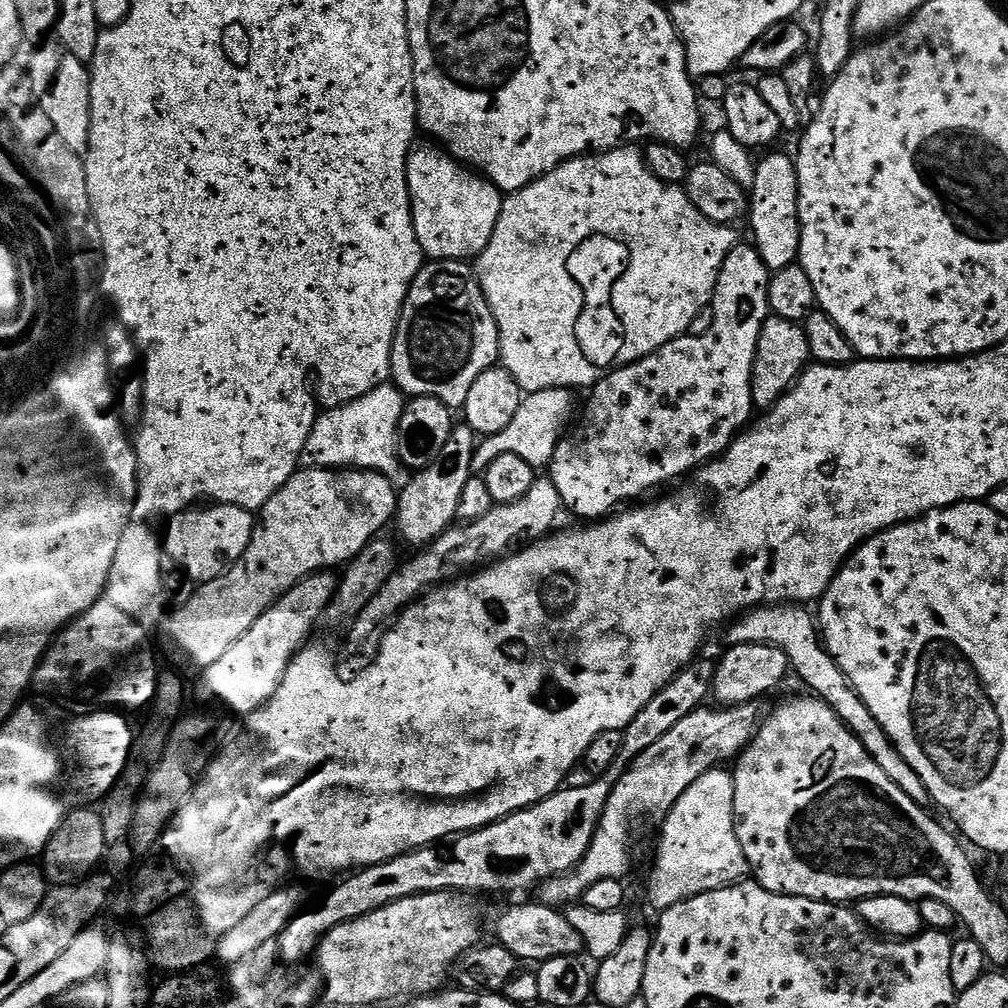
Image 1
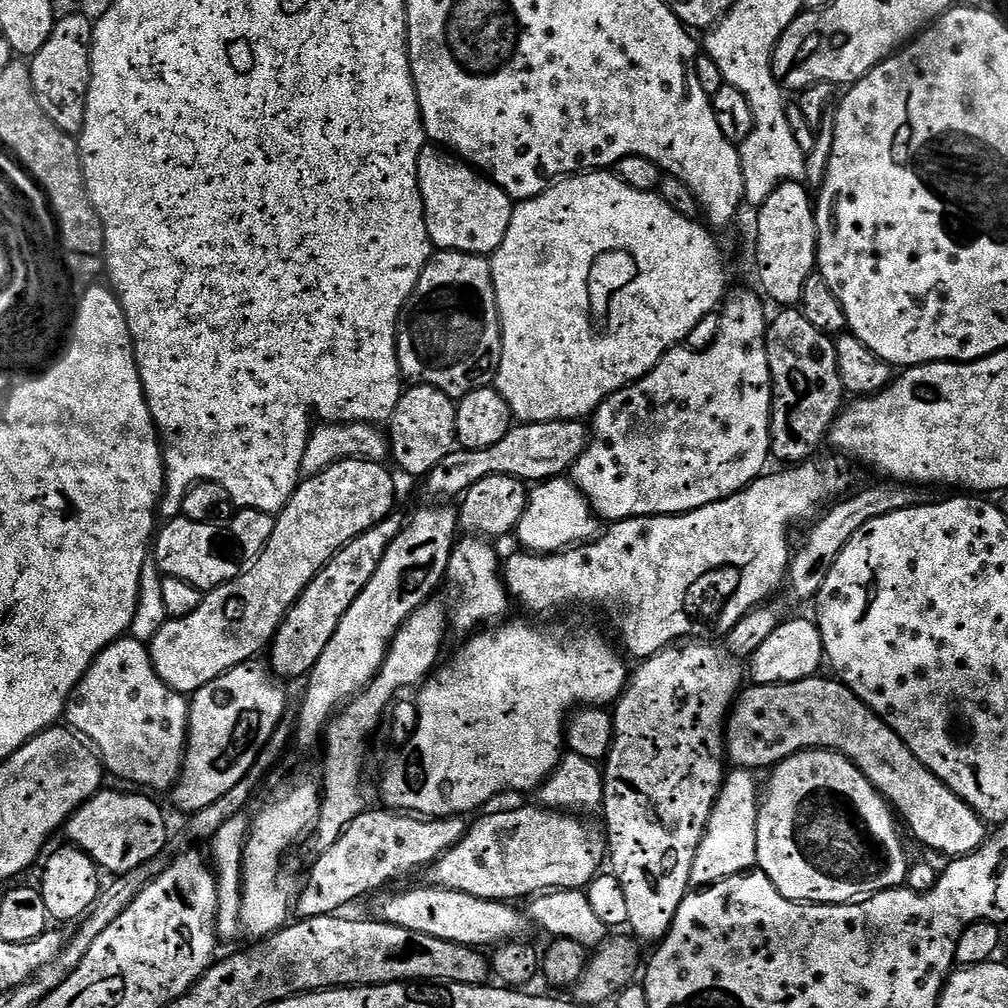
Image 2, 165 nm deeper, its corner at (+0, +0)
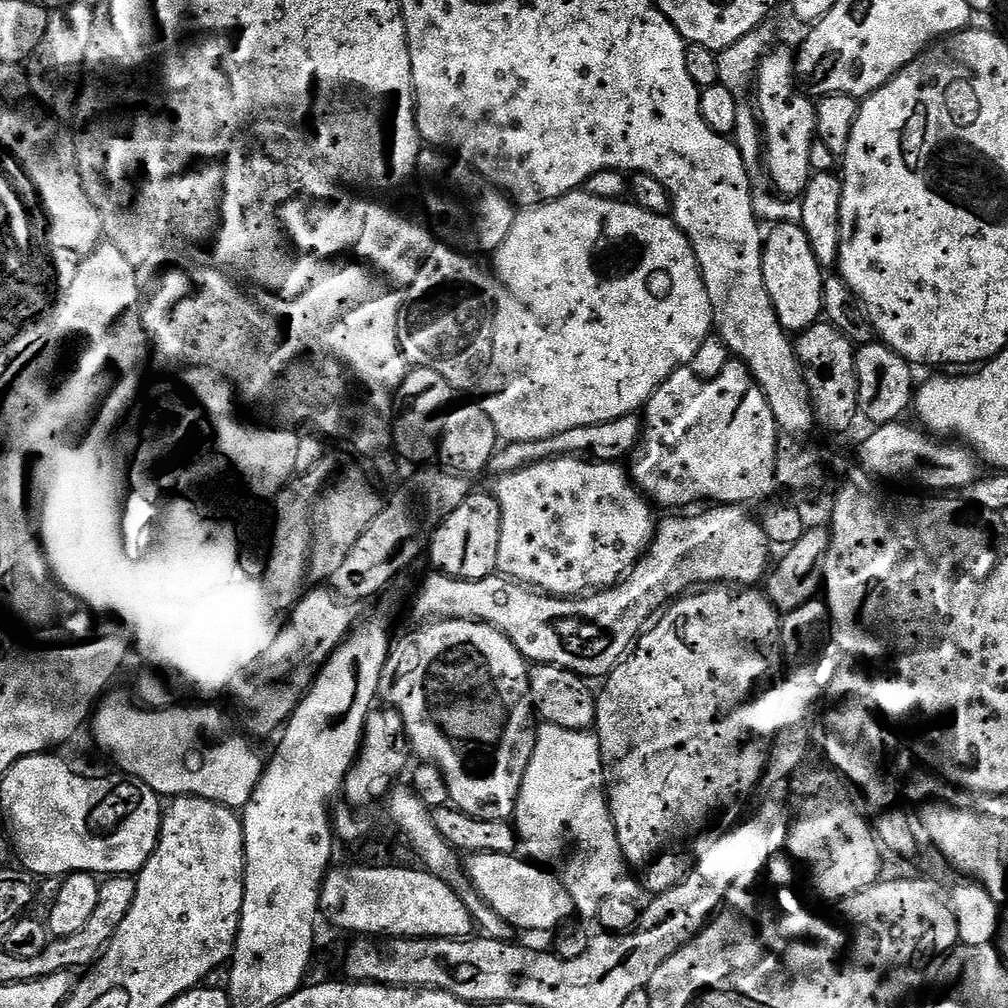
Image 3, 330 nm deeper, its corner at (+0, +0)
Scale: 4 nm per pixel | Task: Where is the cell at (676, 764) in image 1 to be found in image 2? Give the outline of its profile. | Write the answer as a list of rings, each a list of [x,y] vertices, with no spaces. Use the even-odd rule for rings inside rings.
[[[817,674],[789,684],[757,684],[741,691],[726,725],[726,756],[735,767],[757,770],[771,770],[799,752],[813,748],[826,748],[829,752],[840,752],[852,761],[864,777],[882,793],[885,800],[898,813],[899,819],[916,835],[920,844],[941,852],[944,858],[968,856],[976,852],[986,839],[985,821],[954,790],[947,788],[931,770],[922,766],[918,758],[898,738],[898,734],[882,719],[865,700],[858,698],[839,679],[827,680],[824,674]]]

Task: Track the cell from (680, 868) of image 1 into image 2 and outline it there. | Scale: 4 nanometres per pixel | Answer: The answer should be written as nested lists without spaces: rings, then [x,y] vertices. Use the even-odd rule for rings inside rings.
[[[733,767],[725,775],[724,785],[720,787],[720,796],[712,807],[710,822],[704,831],[694,866],[690,870],[690,885],[699,890],[709,884],[717,884],[731,876],[741,875],[757,867],[758,850],[758,810],[761,793],[756,793],[756,780],[747,768]]]

